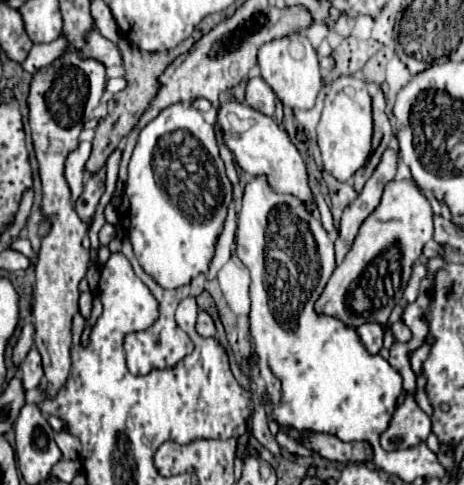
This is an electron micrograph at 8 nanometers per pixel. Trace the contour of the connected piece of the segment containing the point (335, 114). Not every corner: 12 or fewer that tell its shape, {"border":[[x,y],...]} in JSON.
{"border":[[332,81],[318,123],[322,167],[348,181],[368,159],[366,81]]}

